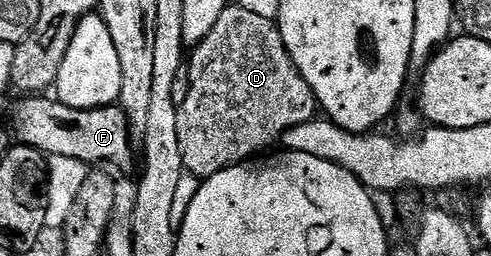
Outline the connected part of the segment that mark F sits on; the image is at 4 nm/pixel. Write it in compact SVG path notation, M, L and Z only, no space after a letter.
M25 96L20 100L17 134L24 145L35 147L49 158L71 156L71 160L86 164L114 162L117 166L125 166L132 160L134 143L129 136L127 116L120 105L80 110L68 107L53 96Z

